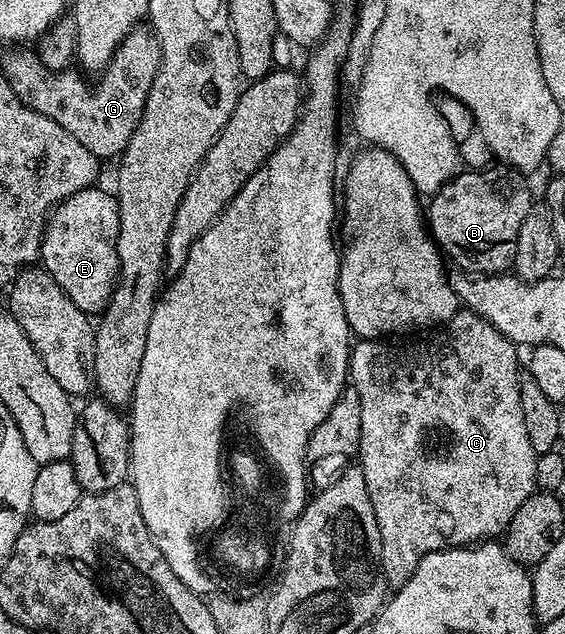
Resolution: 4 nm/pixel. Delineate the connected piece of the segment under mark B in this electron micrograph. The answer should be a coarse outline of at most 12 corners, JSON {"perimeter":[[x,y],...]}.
{"perimeter":[[509,165],[459,172],[429,198],[439,250],[507,272],[532,198]]}

